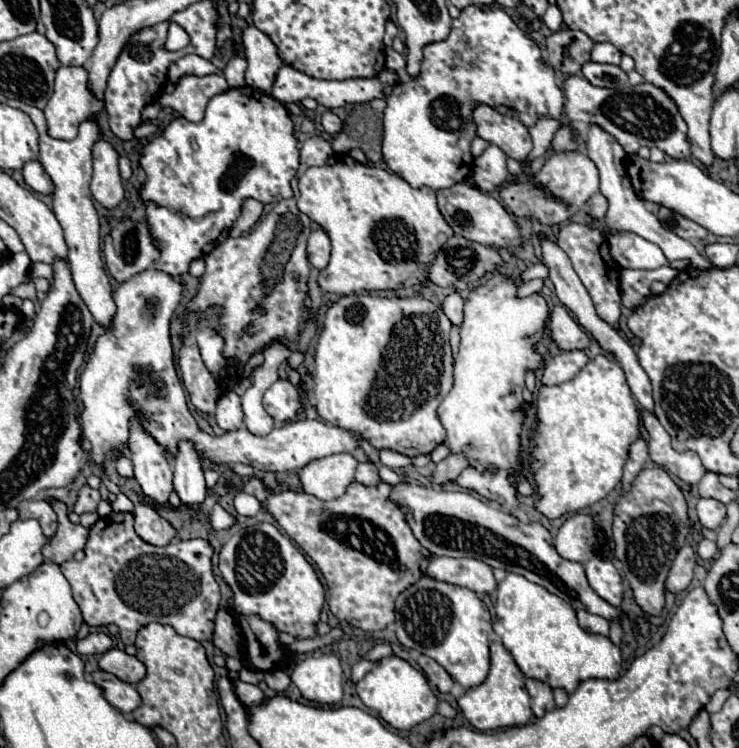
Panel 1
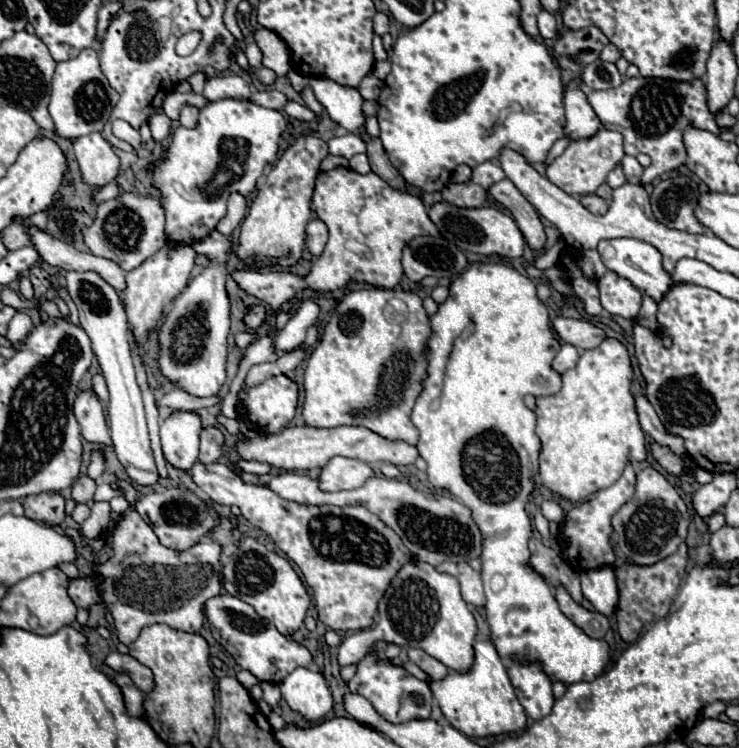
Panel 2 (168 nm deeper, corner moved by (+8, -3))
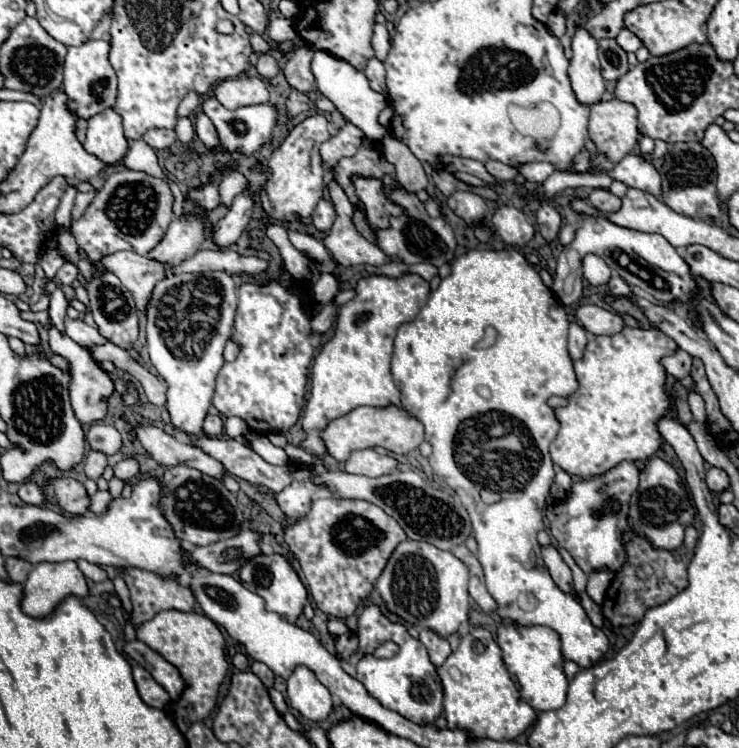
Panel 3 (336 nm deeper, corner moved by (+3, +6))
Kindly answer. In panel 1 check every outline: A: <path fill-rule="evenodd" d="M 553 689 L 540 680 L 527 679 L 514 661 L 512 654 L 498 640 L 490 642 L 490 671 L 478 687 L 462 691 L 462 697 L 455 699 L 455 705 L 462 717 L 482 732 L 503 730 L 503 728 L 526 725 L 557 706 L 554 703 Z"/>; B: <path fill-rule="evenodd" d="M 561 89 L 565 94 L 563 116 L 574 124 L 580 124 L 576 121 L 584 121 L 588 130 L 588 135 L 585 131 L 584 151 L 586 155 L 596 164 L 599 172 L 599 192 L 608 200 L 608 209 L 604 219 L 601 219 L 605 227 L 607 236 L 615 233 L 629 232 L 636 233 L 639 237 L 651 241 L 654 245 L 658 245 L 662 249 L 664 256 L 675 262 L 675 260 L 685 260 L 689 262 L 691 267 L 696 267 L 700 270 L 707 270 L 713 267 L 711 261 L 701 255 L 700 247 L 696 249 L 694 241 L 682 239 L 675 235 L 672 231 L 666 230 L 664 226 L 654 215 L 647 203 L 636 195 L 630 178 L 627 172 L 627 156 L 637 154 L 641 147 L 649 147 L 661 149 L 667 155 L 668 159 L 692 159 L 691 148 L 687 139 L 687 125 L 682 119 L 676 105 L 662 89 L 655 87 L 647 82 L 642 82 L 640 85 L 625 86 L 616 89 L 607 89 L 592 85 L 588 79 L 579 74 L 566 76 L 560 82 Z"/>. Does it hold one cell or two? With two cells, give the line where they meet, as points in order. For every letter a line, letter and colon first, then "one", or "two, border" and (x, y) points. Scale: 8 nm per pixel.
A: two, border (526, 678), (524, 686), (529, 697), (531, 711), (535, 718)
B: two, border (587, 127), (593, 123), (601, 127), (619, 144), (626, 156)

